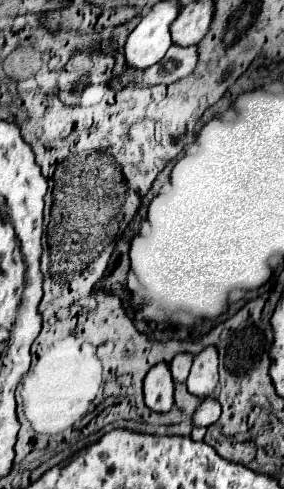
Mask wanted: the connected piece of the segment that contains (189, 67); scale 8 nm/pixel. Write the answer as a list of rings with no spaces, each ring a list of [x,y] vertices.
[[[192,46],[192,48],[174,48],[174,50],[178,50],[178,58],[176,58],[176,60],[170,60],[170,58],[166,56],[160,64],[148,68],[148,72],[142,74],[142,76],[144,76],[142,82],[144,82],[146,86],[172,84],[172,82],[176,82],[176,80],[186,78],[186,76],[196,68],[196,60],[198,60],[198,56],[196,56],[196,46]]]

